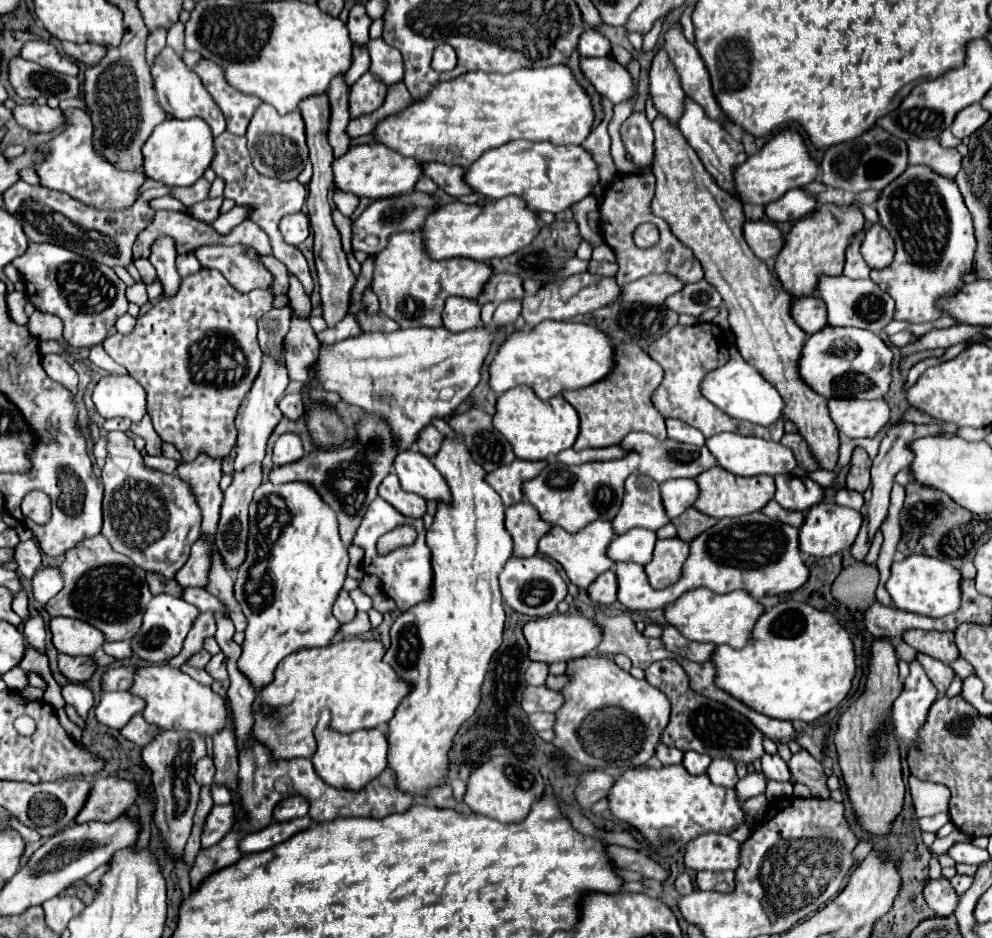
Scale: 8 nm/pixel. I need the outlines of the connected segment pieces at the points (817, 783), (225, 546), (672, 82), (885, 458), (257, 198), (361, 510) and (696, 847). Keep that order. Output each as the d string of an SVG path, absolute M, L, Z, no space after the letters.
M803 750L799 754L793 754L793 758L789 760L789 768L791 768L793 780L805 784L811 790L811 796L829 798L831 792L827 788L827 776L823 772L823 766L809 752Z
M249 464L243 470L233 472L233 482L225 490L225 500L221 506L221 520L219 520L219 532L215 534L215 546L219 548L223 562L227 564L227 570L235 572L239 564L245 560L245 542L247 542L247 506L253 498L253 492L259 488L263 480L261 464Z
M663 50L657 52L651 64L651 98L653 106L661 116L665 116L673 126L679 126L679 118L685 108L685 92L681 90L677 72Z
M899 424L899 426L889 426L885 430L885 436L883 436L881 446L879 446L879 454L873 460L873 466L871 466L871 486L863 494L865 496L865 506L861 508L863 526L861 526L861 532L859 532L857 540L855 540L855 544L851 546L851 554L855 556L855 560L863 560L865 558L865 554L869 552L869 546L871 546L875 530L881 526L881 522L887 516L889 496L891 496L893 482L895 482L895 474L899 470L907 468L907 464L911 464L911 452L907 452L907 444L911 440L917 440L917 438L923 438L923 436L941 436L941 434L943 434L943 430L934 424Z
M223 132L215 140L215 158L211 162L211 168L215 170L217 176L221 176L227 182L225 184L225 198L235 200L235 204L249 204L249 206L255 208L255 212L251 214L251 220L255 224L259 224L261 230L269 236L273 256L277 260L281 260L289 268L289 272L293 272L299 278L299 282L305 288L305 294L311 296L311 292L313 292L313 278L309 274L307 260L305 260L305 256L295 246L289 246L283 240L281 232L279 232L279 220L285 214L293 214L293 212L299 212L301 210L301 206L305 202L305 194L307 194L305 186L301 182L297 182L297 180L283 182L283 180L267 178L267 176L261 176L259 172L255 172L255 168L251 168L251 158L247 154L245 140L239 138L239 136L231 136L229 132Z
M365 414L363 424L359 424L359 442L353 448L335 450L335 452L307 452L295 464L285 464L283 468L273 468L269 480L273 484L287 484L287 482L307 482L311 484L317 494L323 498L337 512L339 534L345 546L351 546L357 528L367 512L367 506L377 498L377 486L381 480L391 472L393 466L391 452L391 434L387 432L385 424L379 424L373 416Z
M705 832L693 838L685 850L685 866L689 870L737 870L741 858L741 842L729 834Z

